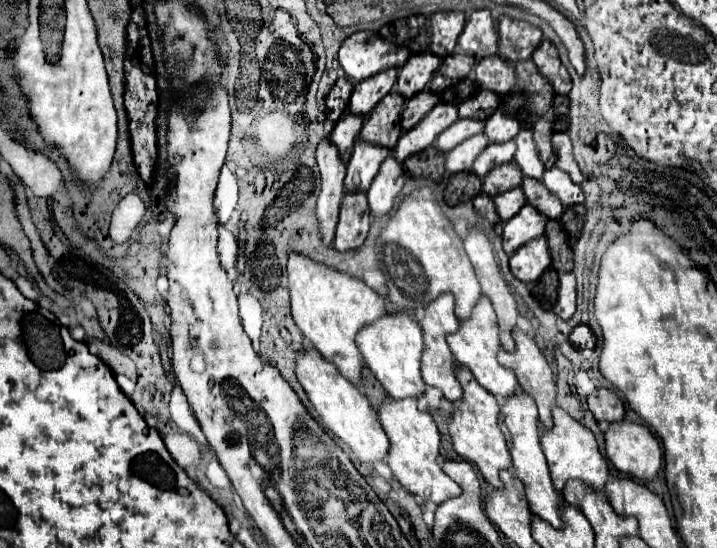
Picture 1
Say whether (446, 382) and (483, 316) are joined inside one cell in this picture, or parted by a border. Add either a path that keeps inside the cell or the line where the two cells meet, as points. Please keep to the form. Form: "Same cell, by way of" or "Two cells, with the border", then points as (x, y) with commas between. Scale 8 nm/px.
Two cells, with the border (457, 365), (453, 353), (449, 348), (447, 336), (449, 334), (459, 331), (460, 321)

